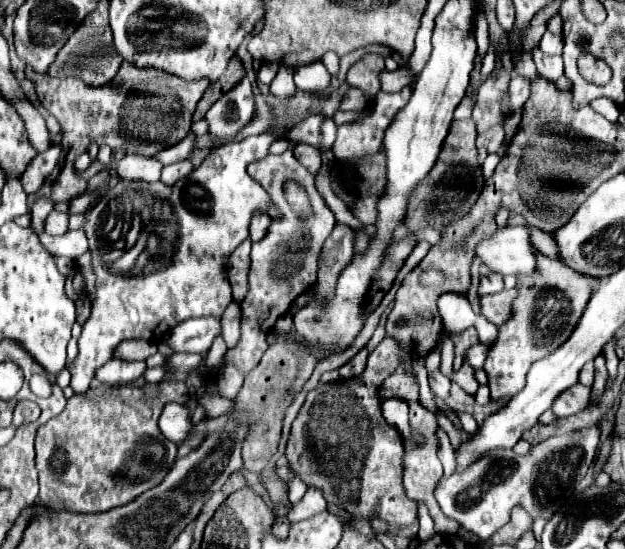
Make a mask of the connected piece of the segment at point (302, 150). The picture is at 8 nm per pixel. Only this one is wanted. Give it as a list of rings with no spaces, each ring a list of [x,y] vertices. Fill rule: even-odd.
[[[299,144],[293,154],[313,176],[319,172],[319,168],[321,168],[321,152],[317,148],[313,148],[309,144]]]

